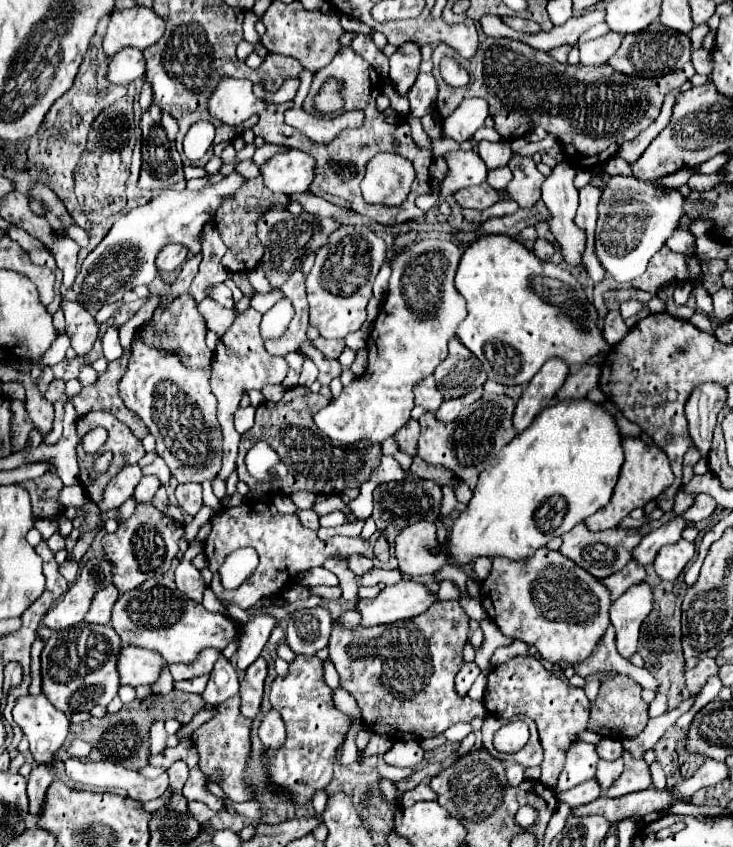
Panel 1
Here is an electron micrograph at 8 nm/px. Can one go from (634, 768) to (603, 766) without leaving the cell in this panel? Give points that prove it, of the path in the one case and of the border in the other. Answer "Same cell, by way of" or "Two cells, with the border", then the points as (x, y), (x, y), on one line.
Two cells, with the border (603, 791), (609, 789), (609, 787), (613, 785), (613, 783), (616, 781), (616, 778), (619, 778), (620, 774), (623, 773), (624, 761), (622, 758)

